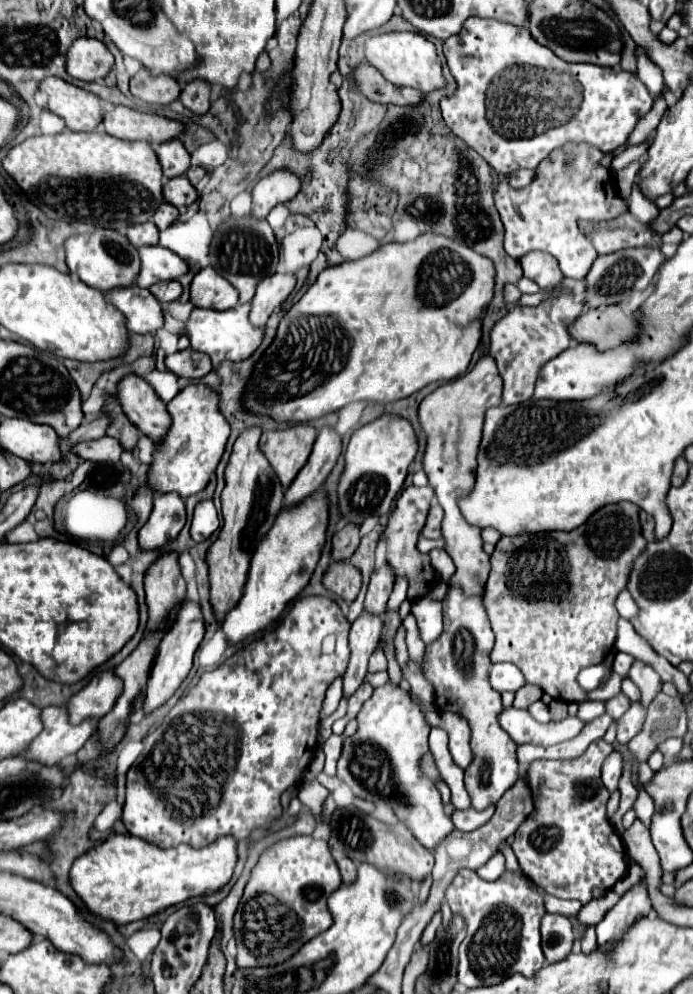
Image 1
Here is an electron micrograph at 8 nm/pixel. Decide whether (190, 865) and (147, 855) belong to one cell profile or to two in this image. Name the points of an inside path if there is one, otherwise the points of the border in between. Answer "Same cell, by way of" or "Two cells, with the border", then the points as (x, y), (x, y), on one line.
Same cell, by way of (179, 867), (163, 857)

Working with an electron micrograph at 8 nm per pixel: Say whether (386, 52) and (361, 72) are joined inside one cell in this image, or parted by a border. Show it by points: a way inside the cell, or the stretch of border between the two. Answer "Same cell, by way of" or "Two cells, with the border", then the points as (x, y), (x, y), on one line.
Two cells, with the border (365, 62), (375, 67), (396, 87), (414, 88), (425, 94)

